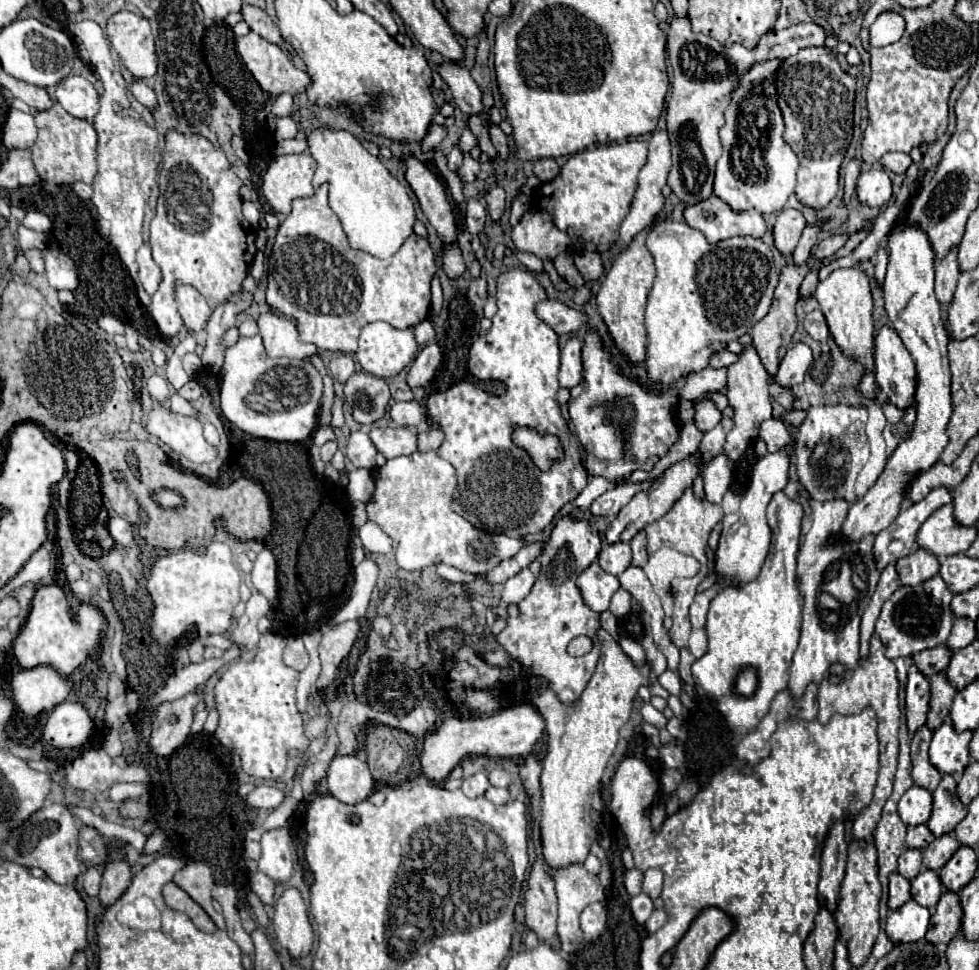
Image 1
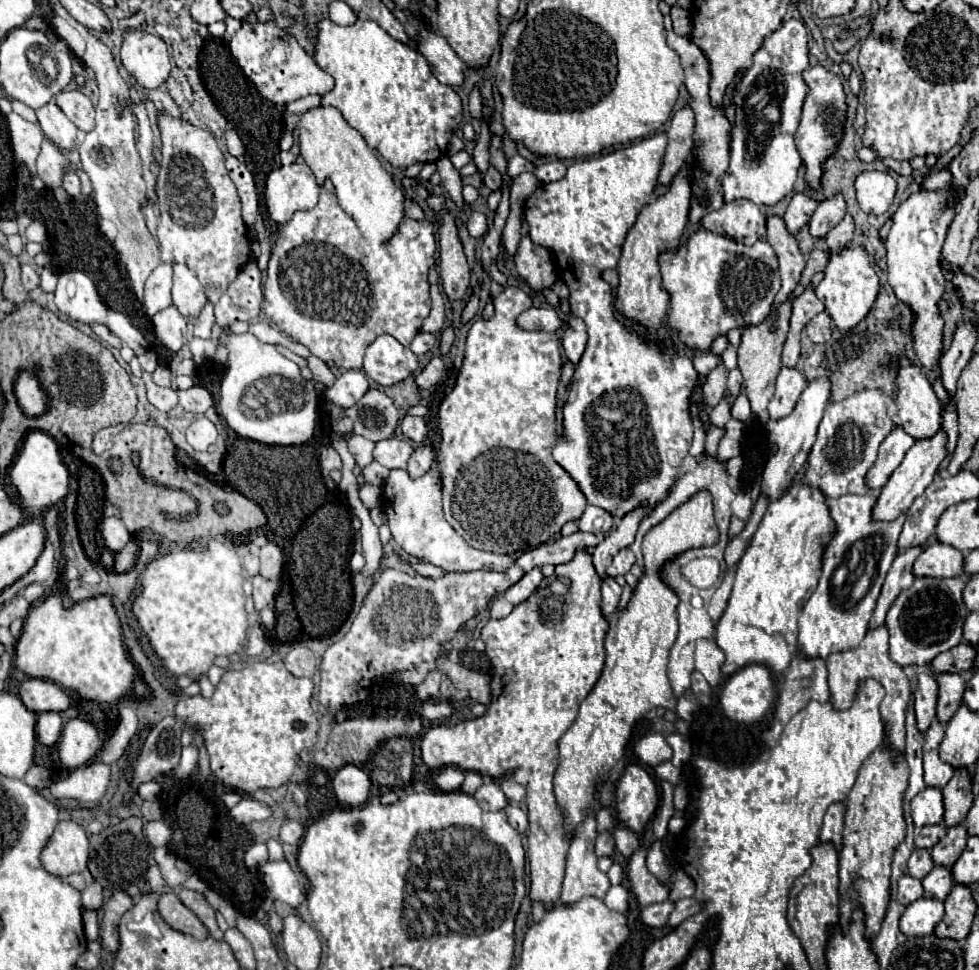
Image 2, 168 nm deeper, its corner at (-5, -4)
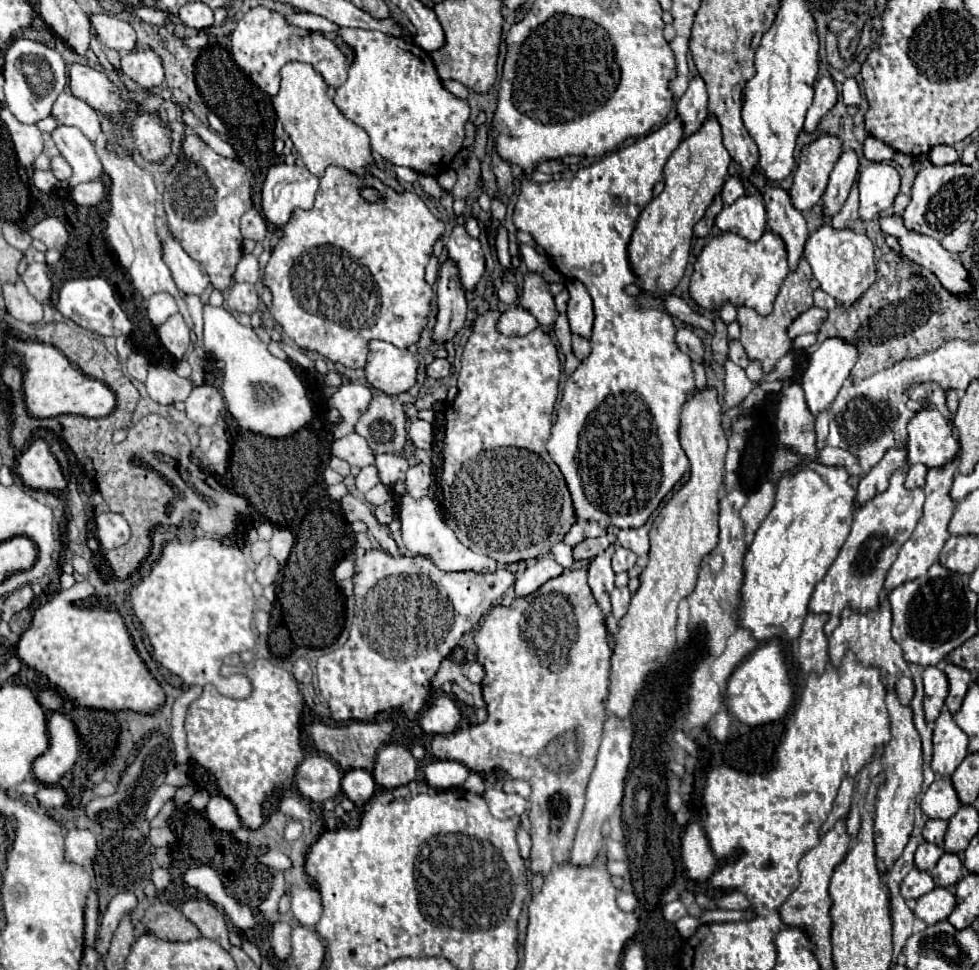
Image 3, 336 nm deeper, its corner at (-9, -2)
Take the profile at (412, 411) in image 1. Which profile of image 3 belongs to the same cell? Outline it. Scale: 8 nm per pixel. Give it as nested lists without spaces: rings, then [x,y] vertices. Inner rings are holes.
[[[413,419],[407,433],[409,433],[409,437],[411,437],[411,441],[413,441],[415,447],[419,447],[419,449],[431,449],[433,429],[431,429],[431,425],[427,421]]]

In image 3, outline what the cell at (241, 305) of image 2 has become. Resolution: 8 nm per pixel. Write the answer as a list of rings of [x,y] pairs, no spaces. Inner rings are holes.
[[[235,283],[229,289],[229,297],[225,301],[225,307],[233,313],[255,313],[259,305],[259,295],[253,283]]]

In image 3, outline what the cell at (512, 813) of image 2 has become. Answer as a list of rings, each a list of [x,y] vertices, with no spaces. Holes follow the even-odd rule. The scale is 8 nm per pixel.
[[[519,825],[517,841],[519,841],[519,847],[521,847],[521,857],[527,859],[529,857],[529,849],[531,849],[531,837],[529,837],[529,833],[527,833],[527,829],[523,825]]]

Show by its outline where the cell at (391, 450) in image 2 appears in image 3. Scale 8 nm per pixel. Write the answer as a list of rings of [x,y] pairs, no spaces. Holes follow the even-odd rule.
[[[377,455],[375,465],[379,469],[381,483],[393,485],[399,479],[405,479],[405,471],[409,467],[407,459],[403,455]]]

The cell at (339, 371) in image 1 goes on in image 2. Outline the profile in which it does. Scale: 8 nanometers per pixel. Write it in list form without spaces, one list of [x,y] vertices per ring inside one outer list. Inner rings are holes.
[[[343,371],[333,387],[325,389],[325,399],[337,407],[353,407],[369,391],[369,381],[363,371]]]

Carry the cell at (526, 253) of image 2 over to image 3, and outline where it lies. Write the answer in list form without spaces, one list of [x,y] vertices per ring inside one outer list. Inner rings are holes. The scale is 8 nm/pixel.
[[[535,271],[525,273],[521,305],[537,317],[541,329],[551,331],[551,325],[555,323],[557,311],[555,311],[553,295],[549,293],[549,283],[543,279],[541,273],[535,273]]]

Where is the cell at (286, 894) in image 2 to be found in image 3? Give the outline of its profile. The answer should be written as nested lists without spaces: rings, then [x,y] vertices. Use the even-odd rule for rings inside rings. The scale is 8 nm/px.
[[[291,885],[287,895],[291,897],[291,911],[293,911],[295,919],[305,927],[313,927],[321,917],[319,891],[311,889],[311,887],[303,889],[303,887]]]

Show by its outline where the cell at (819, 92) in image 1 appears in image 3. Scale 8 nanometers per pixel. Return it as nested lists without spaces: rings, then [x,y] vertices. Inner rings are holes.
[[[821,77],[815,85],[815,99],[813,105],[807,111],[807,119],[805,119],[805,131],[813,133],[819,125],[819,121],[829,113],[829,109],[835,105],[837,101],[837,89],[831,77]]]

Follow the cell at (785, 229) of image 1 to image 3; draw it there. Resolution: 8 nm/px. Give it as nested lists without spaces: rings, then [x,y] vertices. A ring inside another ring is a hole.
[[[823,135],[803,149],[799,167],[795,171],[793,187],[789,191],[797,211],[811,211],[825,193],[829,173],[841,155],[841,139]]]

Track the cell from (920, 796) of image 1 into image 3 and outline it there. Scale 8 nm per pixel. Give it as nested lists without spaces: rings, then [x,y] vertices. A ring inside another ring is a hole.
[[[937,777],[921,799],[921,811],[929,819],[949,821],[959,811],[959,807],[961,803],[949,777]]]

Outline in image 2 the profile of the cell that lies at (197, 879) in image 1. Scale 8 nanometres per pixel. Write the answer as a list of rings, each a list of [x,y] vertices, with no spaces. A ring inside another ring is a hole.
[[[183,889],[183,891],[179,891],[179,899],[187,909],[191,909],[199,917],[199,921],[209,929],[209,935],[213,939],[217,939],[217,941],[223,939],[223,931],[217,927],[217,921],[215,921],[215,911],[205,901],[203,895],[199,895],[195,891],[189,891],[189,889]]]

